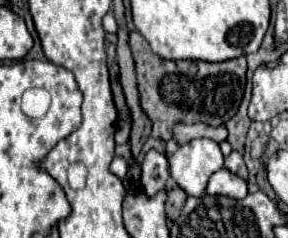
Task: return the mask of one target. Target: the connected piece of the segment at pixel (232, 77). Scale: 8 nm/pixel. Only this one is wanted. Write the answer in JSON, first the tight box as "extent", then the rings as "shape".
{"extent":[129,32,245,140],"shape":[[[131,32],[129,46],[135,58],[137,84],[141,94],[141,106],[153,120],[153,136],[171,140],[171,128],[177,122],[205,122],[209,126],[221,126],[231,116],[235,116],[243,90],[245,90],[245,56],[225,60],[225,62],[195,62],[195,60],[163,60],[151,52],[147,40],[139,32]]]}

